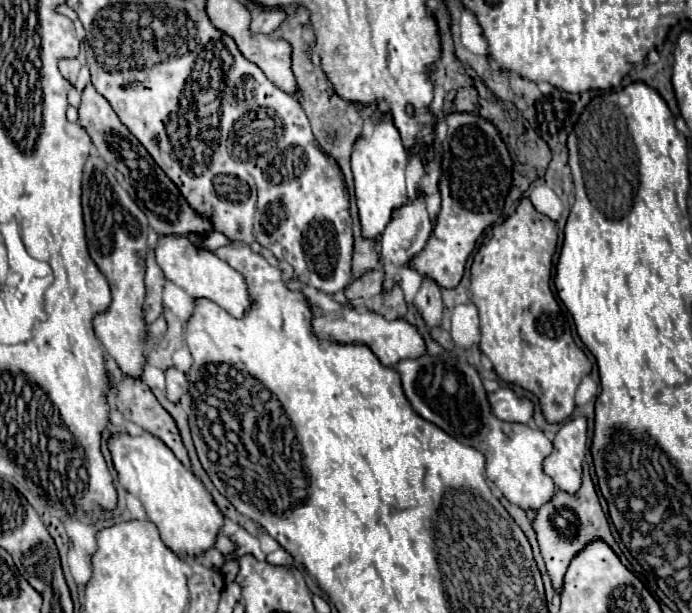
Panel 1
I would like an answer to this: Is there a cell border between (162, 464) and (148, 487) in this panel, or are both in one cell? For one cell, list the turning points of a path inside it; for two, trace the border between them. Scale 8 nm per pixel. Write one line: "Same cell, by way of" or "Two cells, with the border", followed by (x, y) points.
Same cell, by way of (147, 473)

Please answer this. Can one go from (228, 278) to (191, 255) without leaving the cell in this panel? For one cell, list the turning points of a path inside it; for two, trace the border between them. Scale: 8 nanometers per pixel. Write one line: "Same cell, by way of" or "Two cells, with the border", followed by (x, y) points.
Same cell, by way of (210, 265)

